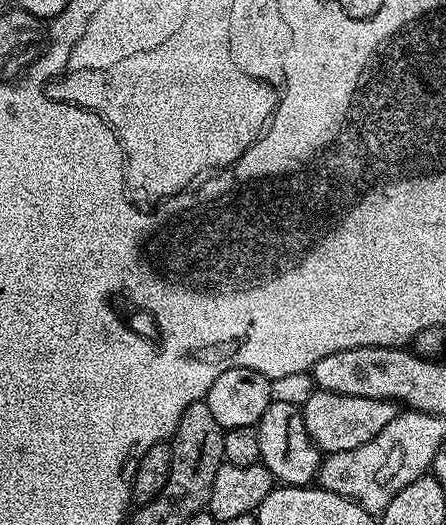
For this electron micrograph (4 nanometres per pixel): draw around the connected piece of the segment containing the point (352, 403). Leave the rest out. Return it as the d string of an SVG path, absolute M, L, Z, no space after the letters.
M315 391L304 403L303 412L307 431L313 436L314 443L318 449L330 454L351 451L355 447L363 447L363 443L371 443L371 439L375 439L375 435L379 435L379 431L397 417L399 409L392 401Z

